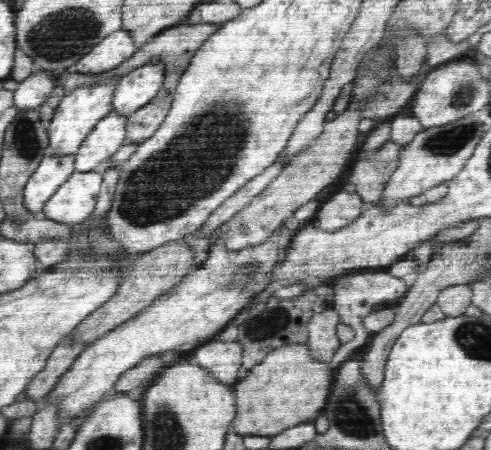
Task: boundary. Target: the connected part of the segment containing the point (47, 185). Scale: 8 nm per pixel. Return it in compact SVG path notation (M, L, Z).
M74 154L45 155L24 187L24 208L30 214L43 211L48 199L70 179L74 170Z

